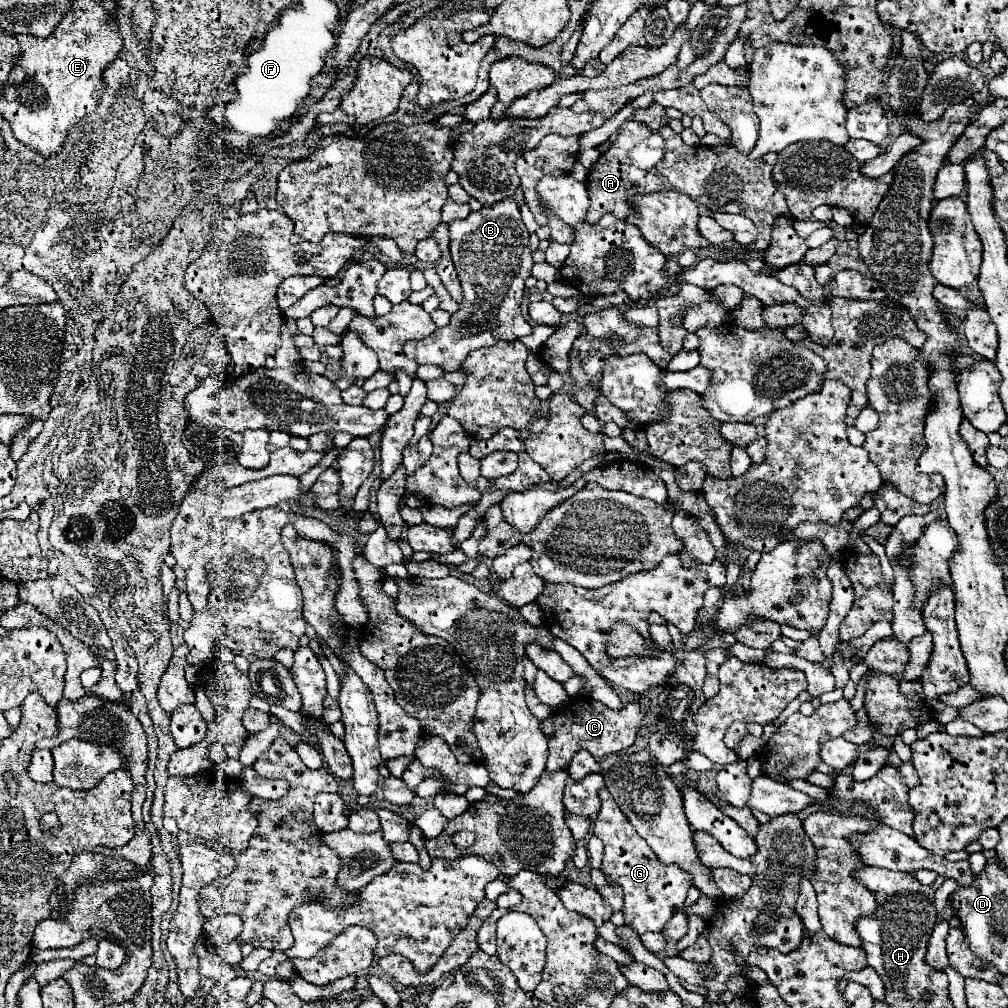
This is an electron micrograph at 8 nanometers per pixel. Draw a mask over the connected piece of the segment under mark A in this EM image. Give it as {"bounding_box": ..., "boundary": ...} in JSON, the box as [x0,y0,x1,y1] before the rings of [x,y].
{"bounding_box":[586,120,666,224],"boundary":[[[628,120],[622,130],[616,134],[612,146],[600,156],[598,164],[592,168],[592,172],[588,174],[586,178],[586,188],[588,188],[588,198],[590,198],[590,208],[588,208],[588,214],[586,214],[586,222],[588,224],[596,224],[600,220],[602,214],[616,214],[616,218],[624,220],[628,216],[628,210],[632,210],[630,206],[626,206],[626,198],[628,196],[634,196],[634,194],[642,194],[642,192],[652,192],[652,190],[662,190],[666,188],[664,180],[654,172],[646,172],[646,170],[640,170],[640,168],[634,168],[628,160],[628,152],[632,150],[632,146],[640,140],[644,140],[646,136],[650,136],[650,128],[640,124],[640,122],[634,122],[634,120]]]}

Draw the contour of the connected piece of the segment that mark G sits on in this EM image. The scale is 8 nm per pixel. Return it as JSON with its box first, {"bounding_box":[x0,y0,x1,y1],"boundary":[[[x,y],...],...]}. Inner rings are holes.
{"bounding_box":[592,790,692,934],"boundary":[[[600,790],[598,794],[602,808],[592,822],[592,834],[604,842],[604,860],[602,868],[610,882],[616,882],[624,890],[624,918],[626,924],[636,930],[636,934],[644,932],[660,932],[664,924],[672,918],[672,914],[684,906],[686,892],[692,886],[692,880],[678,866],[664,866],[654,856],[652,848],[642,840],[628,818],[618,810],[616,802],[608,794],[608,790]]]}

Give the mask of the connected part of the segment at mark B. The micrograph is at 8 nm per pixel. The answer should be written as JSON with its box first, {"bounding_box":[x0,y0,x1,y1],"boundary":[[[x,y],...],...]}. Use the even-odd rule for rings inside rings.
{"bounding_box":[404,198,532,372],"boundary":[[[512,198],[496,202],[492,208],[470,212],[464,220],[450,224],[450,256],[462,284],[462,302],[446,328],[438,328],[422,340],[408,340],[404,356],[418,364],[436,364],[444,372],[454,372],[460,362],[478,348],[492,346],[498,340],[520,340],[532,332],[524,320],[520,300],[524,280],[530,276],[532,254],[528,248],[528,230]]]}

